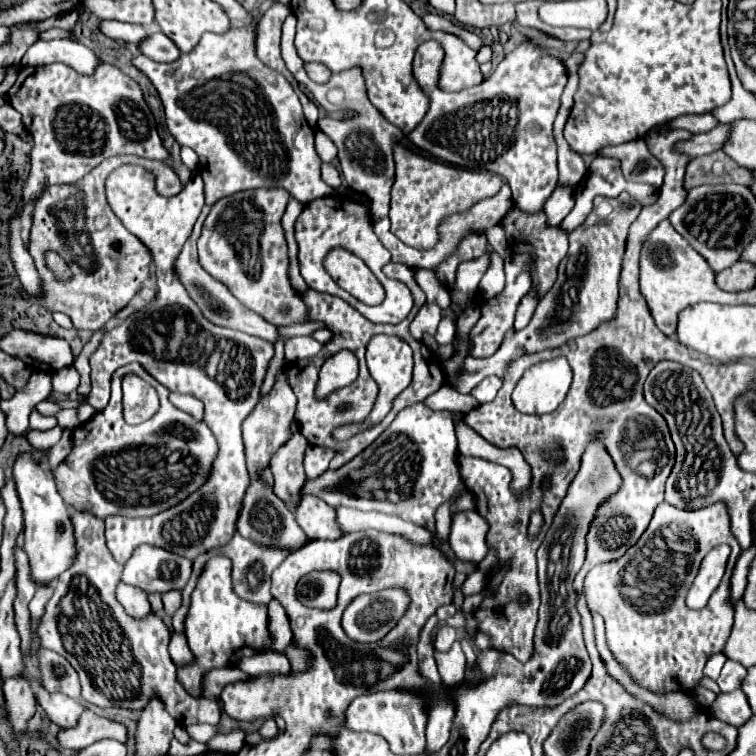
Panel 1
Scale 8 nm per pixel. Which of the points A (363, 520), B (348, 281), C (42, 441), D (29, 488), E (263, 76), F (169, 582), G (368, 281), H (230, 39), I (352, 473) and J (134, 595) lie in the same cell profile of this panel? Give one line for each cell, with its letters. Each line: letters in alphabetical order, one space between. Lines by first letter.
A
B G
C
D
E H
F
I
J

